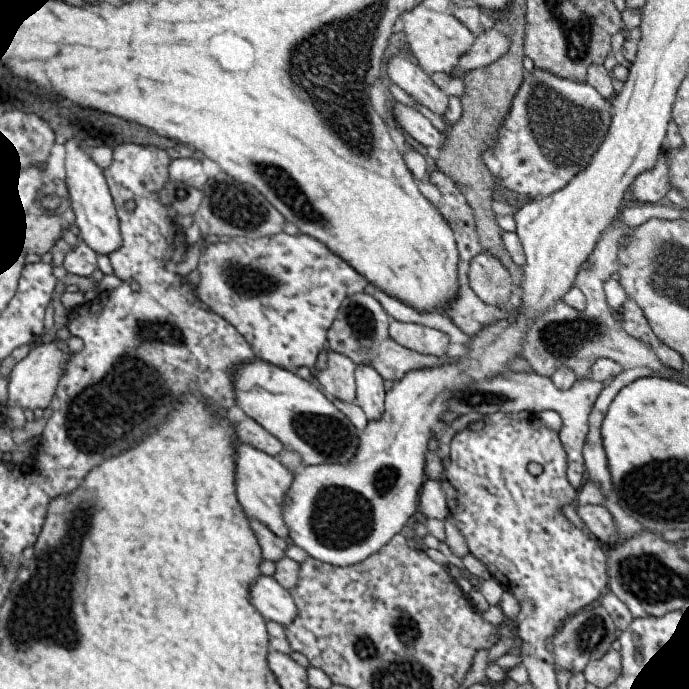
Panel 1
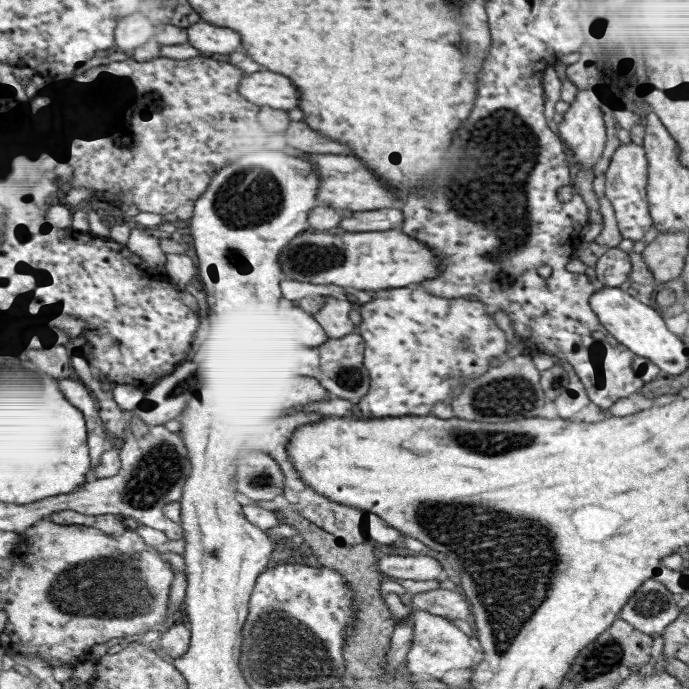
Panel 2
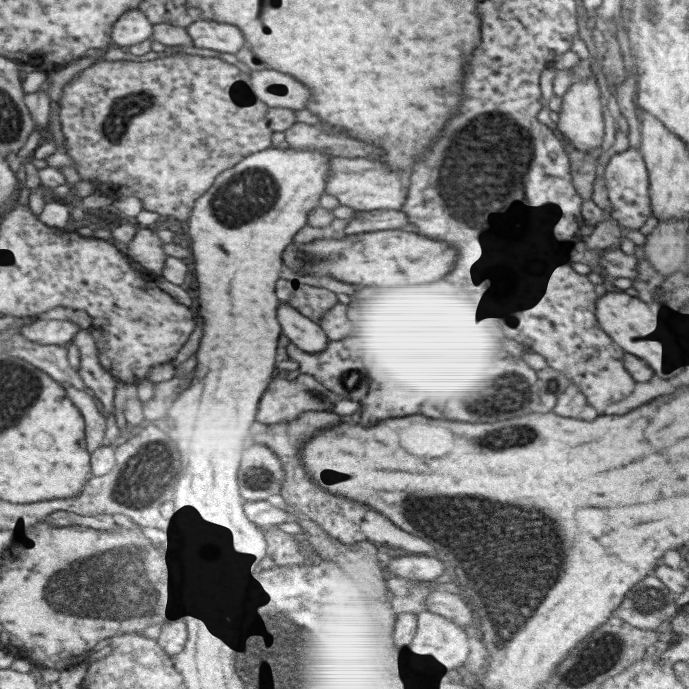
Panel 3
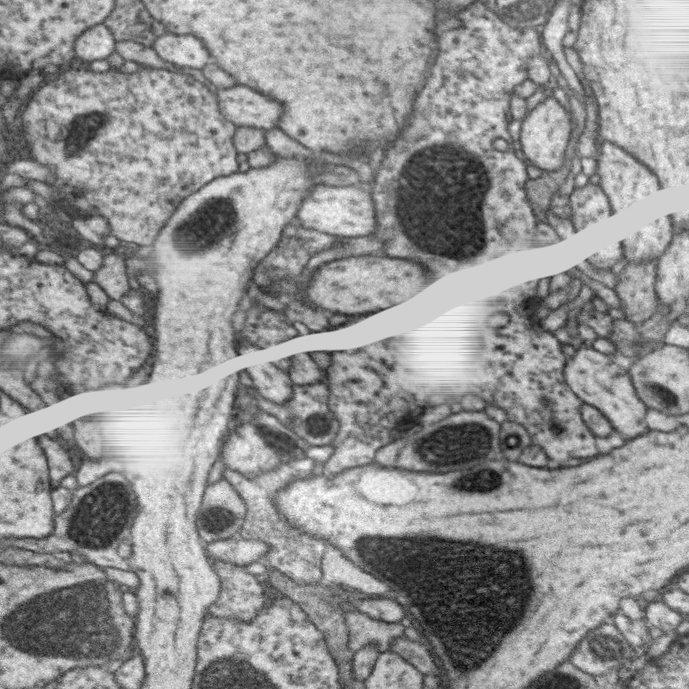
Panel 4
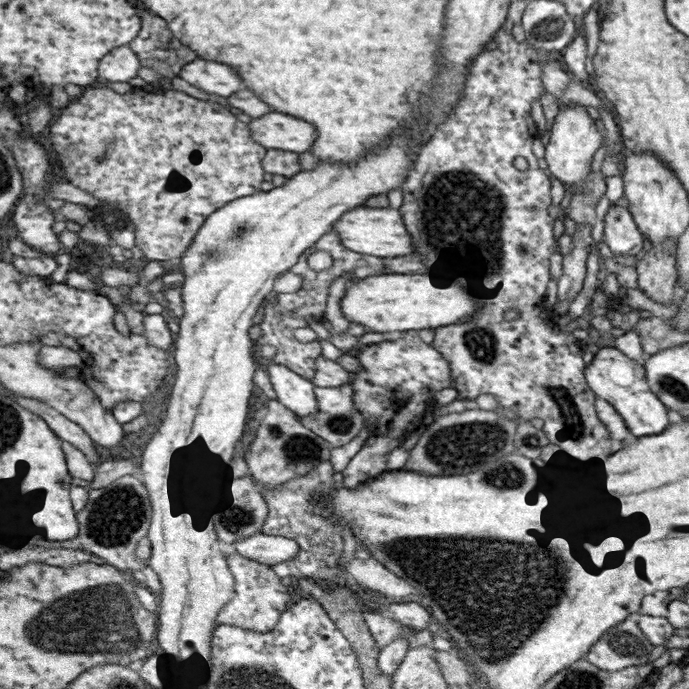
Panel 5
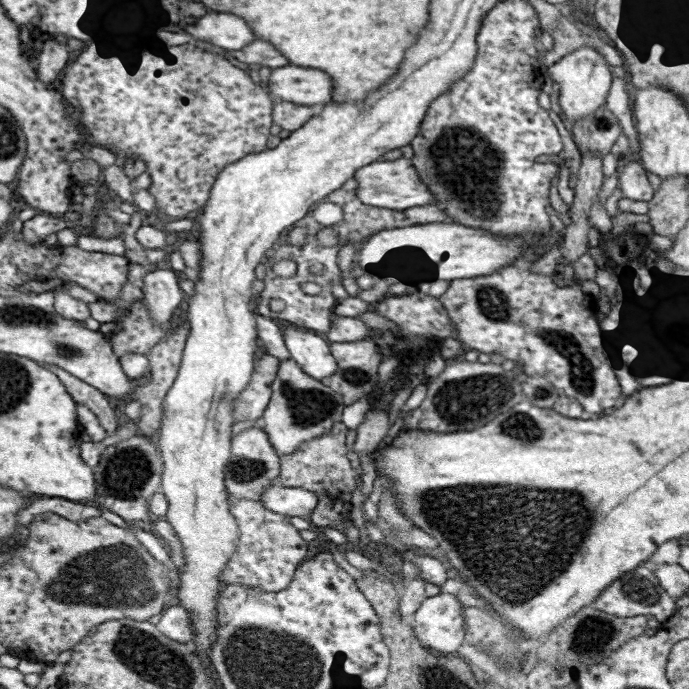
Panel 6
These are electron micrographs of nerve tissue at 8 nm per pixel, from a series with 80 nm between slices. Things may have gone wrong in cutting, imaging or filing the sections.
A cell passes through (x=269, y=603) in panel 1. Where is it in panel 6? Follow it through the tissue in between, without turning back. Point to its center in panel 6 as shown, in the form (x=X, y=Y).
(x=292, y=84)

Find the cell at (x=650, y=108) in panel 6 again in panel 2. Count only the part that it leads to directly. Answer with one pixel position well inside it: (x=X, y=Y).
(x=675, y=203)

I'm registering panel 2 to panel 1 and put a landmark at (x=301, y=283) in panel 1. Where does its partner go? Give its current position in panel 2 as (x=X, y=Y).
(x=415, y=372)

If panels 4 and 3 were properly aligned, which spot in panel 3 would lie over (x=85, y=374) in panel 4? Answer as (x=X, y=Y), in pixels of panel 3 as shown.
(x=126, y=352)

